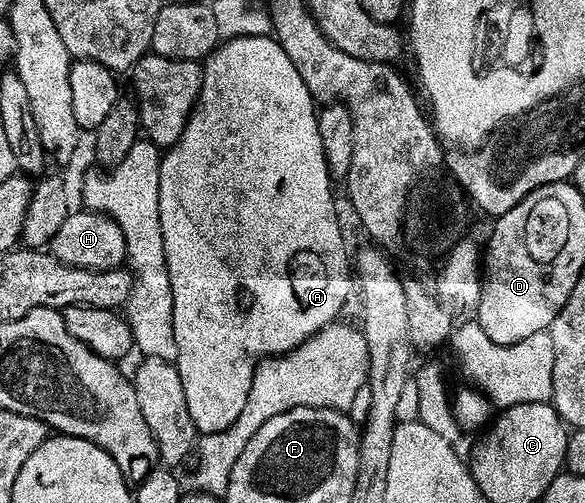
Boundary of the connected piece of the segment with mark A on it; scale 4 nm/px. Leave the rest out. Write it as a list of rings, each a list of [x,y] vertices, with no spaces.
[[[266,35],[262,37],[246,37],[245,39],[229,39],[208,56],[206,62],[203,64],[203,69],[204,84],[200,90],[200,100],[196,103],[190,121],[186,125],[186,133],[182,133],[178,145],[171,147],[167,154],[163,156],[160,165],[160,216],[162,217],[162,237],[166,241],[166,265],[170,269],[170,289],[174,289],[175,364],[176,368],[180,370],[180,376],[182,377],[182,389],[186,389],[186,405],[190,409],[190,417],[194,421],[196,430],[201,436],[220,435],[222,432],[231,429],[234,425],[234,421],[238,421],[238,417],[242,417],[242,409],[246,409],[246,401],[250,401],[250,389],[254,385],[254,373],[257,367],[266,359],[277,359],[279,355],[289,355],[291,351],[298,349],[306,341],[313,339],[319,331],[337,322],[337,320],[343,316],[340,314],[343,313],[344,306],[348,303],[348,298],[350,298],[351,295],[353,298],[354,295],[354,267],[350,262],[350,251],[348,255],[348,247],[344,244],[344,231],[340,228],[340,215],[336,212],[336,199],[332,196],[334,180],[331,173],[328,172],[326,153],[322,149],[322,133],[320,132],[318,104],[316,100],[313,99],[310,89],[306,89],[306,81],[302,81],[298,69],[294,69],[294,61],[290,61],[290,57],[286,57],[286,49],[282,49],[282,45],[277,43],[275,38]]]

